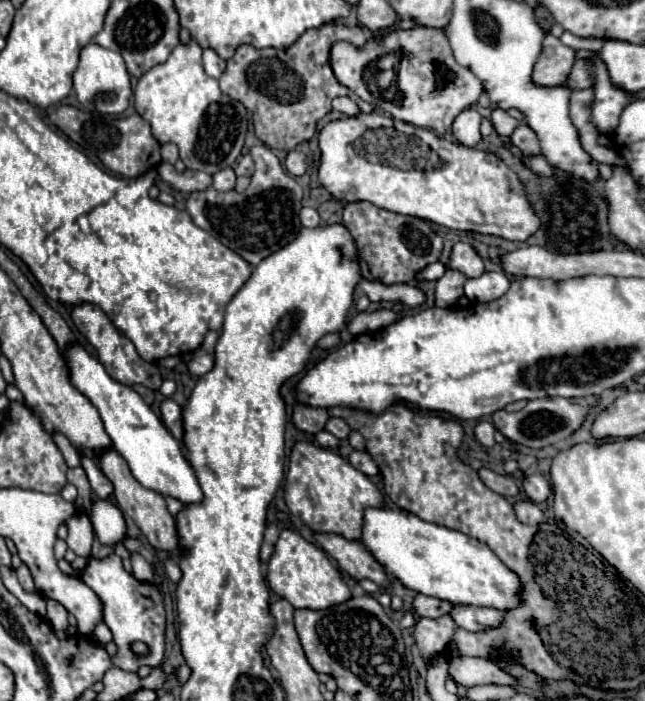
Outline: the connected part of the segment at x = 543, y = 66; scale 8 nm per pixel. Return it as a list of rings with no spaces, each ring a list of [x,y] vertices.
[[[551,33],[543,41],[543,51],[533,69],[533,83],[555,87],[563,85],[575,63],[575,49],[563,45]]]

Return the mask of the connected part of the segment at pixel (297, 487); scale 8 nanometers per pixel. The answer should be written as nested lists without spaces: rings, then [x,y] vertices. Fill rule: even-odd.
[[[297,441],[291,449],[289,471],[285,475],[285,503],[291,515],[299,517],[311,531],[337,533],[357,541],[361,537],[365,507],[381,507],[383,497],[367,475],[335,451],[321,449],[311,441]]]

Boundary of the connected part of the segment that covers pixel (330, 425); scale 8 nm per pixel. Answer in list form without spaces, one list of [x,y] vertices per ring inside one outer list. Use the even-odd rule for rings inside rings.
[[[331,417],[329,421],[327,421],[327,427],[325,427],[329,433],[333,433],[337,439],[347,439],[347,435],[349,435],[349,425],[345,423],[345,419],[341,419],[341,417]]]

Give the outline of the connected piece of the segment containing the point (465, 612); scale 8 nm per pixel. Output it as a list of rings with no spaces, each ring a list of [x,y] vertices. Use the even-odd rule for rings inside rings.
[[[453,605],[449,611],[451,619],[457,627],[467,631],[481,631],[489,627],[497,627],[503,619],[503,613],[489,607],[477,607],[477,605]]]

